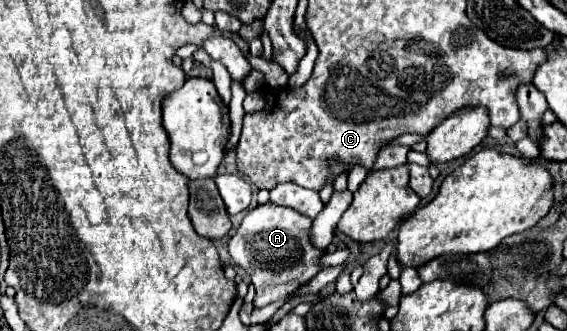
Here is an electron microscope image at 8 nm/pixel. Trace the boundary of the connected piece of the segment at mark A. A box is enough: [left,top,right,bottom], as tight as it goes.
[228,202,322,306]

